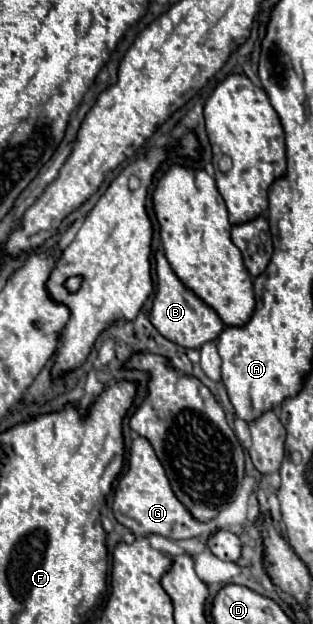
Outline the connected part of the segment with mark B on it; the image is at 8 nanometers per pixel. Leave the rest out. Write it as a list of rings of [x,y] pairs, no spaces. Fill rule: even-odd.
[[[162,250],[156,252],[156,272],[158,272],[158,292],[154,296],[154,306],[150,312],[150,322],[156,326],[156,330],[168,340],[188,348],[200,348],[204,342],[216,340],[220,330],[224,330],[224,322],[220,320],[214,308],[204,304],[188,286],[182,284],[182,280],[170,268]]]

